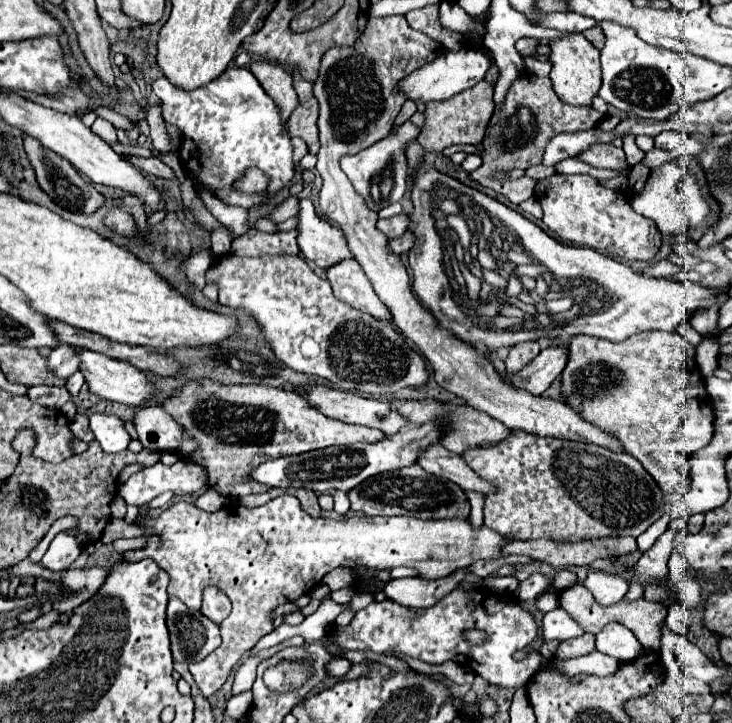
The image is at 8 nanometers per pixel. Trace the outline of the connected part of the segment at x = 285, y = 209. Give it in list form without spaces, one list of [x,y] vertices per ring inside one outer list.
[[[289,196],[289,198],[285,198],[281,204],[277,204],[271,212],[269,212],[269,218],[273,220],[273,222],[285,222],[285,220],[289,220],[291,216],[295,216],[297,214],[297,196]]]

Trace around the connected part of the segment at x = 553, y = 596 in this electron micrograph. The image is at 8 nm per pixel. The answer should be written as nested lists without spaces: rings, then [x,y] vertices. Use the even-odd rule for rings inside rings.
[[[547,590],[543,596],[539,596],[535,600],[535,608],[539,612],[549,612],[549,610],[555,610],[557,608],[557,592],[553,590]]]

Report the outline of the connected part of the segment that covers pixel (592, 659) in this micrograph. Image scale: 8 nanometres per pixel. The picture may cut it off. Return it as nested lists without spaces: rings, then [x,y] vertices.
[[[591,652],[587,656],[579,656],[573,660],[565,660],[559,664],[559,670],[569,674],[569,676],[577,676],[577,674],[597,674],[597,676],[607,676],[613,674],[613,670],[617,670],[621,662],[617,658],[611,658],[603,652]]]

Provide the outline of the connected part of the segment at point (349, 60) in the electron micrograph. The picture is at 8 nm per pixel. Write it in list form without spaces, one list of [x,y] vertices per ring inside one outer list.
[[[387,16],[387,18],[369,18],[367,28],[361,38],[349,48],[329,50],[319,68],[319,78],[313,84],[313,94],[319,102],[319,140],[321,150],[317,154],[315,170],[323,178],[323,188],[319,192],[321,212],[339,228],[347,238],[347,246],[353,252],[353,258],[363,268],[365,276],[371,280],[373,290],[379,300],[389,308],[393,316],[393,326],[411,340],[425,360],[433,366],[435,382],[453,392],[465,404],[487,412],[495,420],[503,422],[507,428],[519,428],[539,436],[555,436],[569,440],[583,440],[605,446],[615,452],[623,452],[621,444],[613,438],[607,438],[591,422],[583,420],[575,410],[571,410],[561,400],[551,400],[543,396],[533,396],[527,390],[513,386],[509,380],[503,380],[493,368],[491,360],[477,354],[465,342],[457,342],[449,330],[437,330],[433,316],[419,304],[413,290],[409,288],[407,268],[401,264],[399,256],[393,256],[389,250],[387,238],[375,228],[377,212],[365,208],[359,194],[353,190],[349,178],[341,170],[339,160],[349,154],[357,154],[375,142],[383,140],[393,128],[393,120],[405,102],[405,94],[397,92],[397,84],[411,72],[433,62],[437,56],[445,54],[445,46],[429,38],[427,34],[413,30],[405,16]]]

